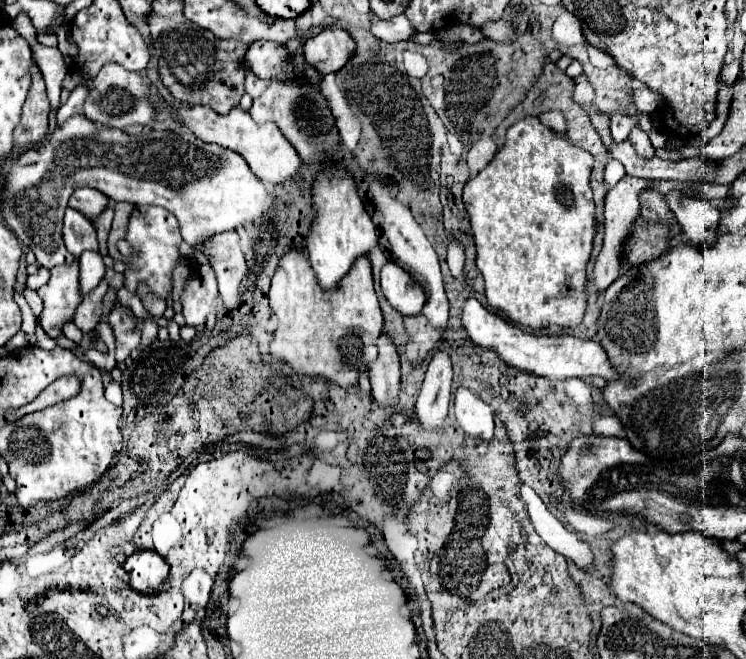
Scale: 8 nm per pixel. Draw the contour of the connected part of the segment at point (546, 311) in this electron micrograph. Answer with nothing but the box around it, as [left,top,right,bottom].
[463,118,597,330]

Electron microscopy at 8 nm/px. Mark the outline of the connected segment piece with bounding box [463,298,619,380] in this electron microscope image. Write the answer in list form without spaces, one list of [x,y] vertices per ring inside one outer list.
[[[475,298],[465,300],[463,306],[463,326],[469,332],[469,338],[481,346],[495,350],[509,366],[533,372],[543,378],[565,380],[565,378],[589,378],[601,376],[605,380],[617,380],[617,372],[611,366],[607,352],[597,340],[581,340],[575,336],[535,336],[523,332],[519,326],[511,326],[501,316],[483,308]]]

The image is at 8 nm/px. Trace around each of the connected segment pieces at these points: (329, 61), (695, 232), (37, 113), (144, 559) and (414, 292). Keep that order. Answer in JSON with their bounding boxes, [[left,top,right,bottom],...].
[[303,28,355,74],[665,190,719,246],[15,64,49,146],[125,550,169,592],[381,262,425,316]]

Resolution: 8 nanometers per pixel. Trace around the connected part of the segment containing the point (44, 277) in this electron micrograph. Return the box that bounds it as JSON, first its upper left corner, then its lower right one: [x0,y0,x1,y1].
[27,268,49,290]

